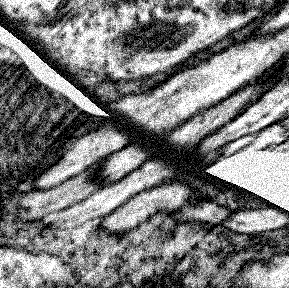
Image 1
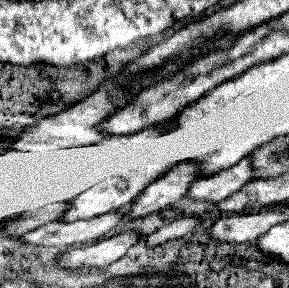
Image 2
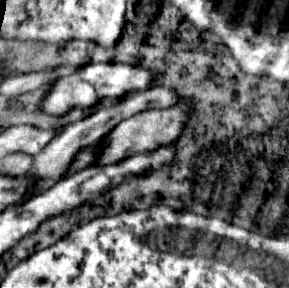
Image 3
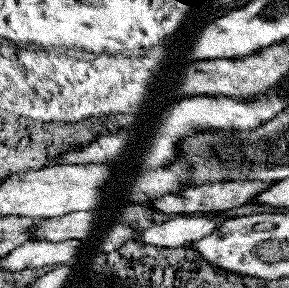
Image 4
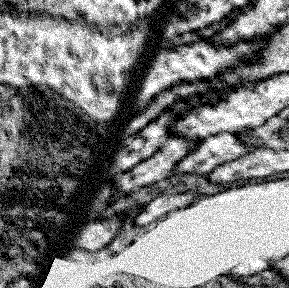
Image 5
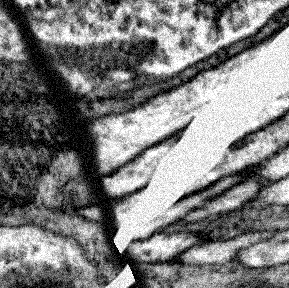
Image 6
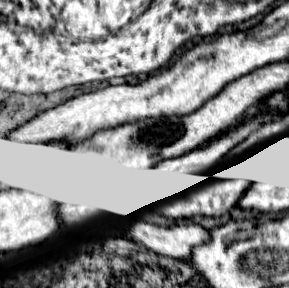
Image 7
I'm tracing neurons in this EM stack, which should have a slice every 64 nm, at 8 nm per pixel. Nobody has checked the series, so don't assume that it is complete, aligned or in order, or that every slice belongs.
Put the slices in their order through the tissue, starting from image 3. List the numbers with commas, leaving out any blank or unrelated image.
3, 6, 1, 5, 2, 4, 7

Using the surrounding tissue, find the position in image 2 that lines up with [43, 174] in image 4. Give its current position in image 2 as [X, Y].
[29, 121]

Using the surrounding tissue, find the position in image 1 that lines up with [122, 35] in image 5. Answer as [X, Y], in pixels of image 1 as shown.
[88, 23]

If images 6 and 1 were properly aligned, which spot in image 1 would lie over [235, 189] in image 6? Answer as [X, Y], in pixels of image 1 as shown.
[214, 150]

